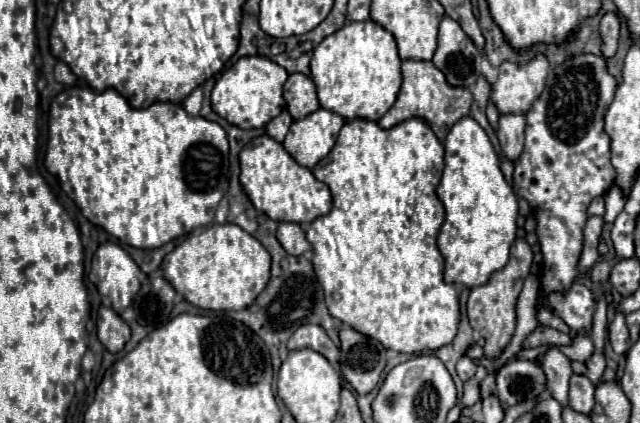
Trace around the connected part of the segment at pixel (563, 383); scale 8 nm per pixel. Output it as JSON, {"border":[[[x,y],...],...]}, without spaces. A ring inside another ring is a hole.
{"border":[[[550,346],[542,358],[540,364],[546,372],[548,378],[548,390],[550,394],[562,404],[568,406],[568,380],[572,376],[572,368],[570,368],[570,358],[560,352],[556,346]]]}

